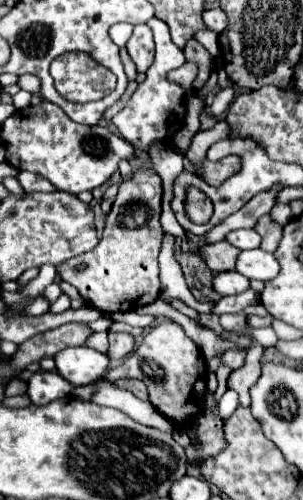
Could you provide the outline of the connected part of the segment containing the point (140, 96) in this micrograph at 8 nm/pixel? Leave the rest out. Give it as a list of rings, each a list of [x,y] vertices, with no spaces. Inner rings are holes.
[[[151,18],[147,26],[153,30],[153,38],[155,38],[155,60],[147,70],[147,78],[137,86],[127,106],[111,120],[117,126],[121,138],[125,138],[133,148],[143,152],[149,152],[149,148],[155,144],[169,146],[171,140],[185,128],[185,118],[187,118],[185,88],[167,78],[167,72],[173,68],[179,68],[185,62],[185,56],[181,48],[177,48],[171,42],[169,26],[163,20]]]

